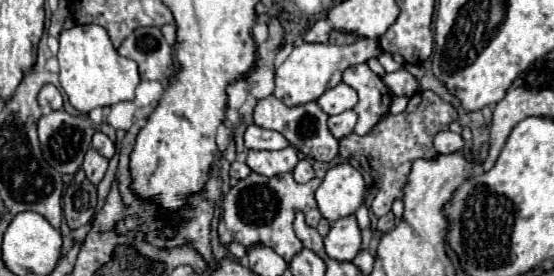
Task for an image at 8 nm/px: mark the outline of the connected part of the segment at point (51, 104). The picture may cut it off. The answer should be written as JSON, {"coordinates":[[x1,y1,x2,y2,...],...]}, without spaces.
{"coordinates":[[45,85,39,91,39,105,43,111,57,111,63,107,63,97,55,85]]}

